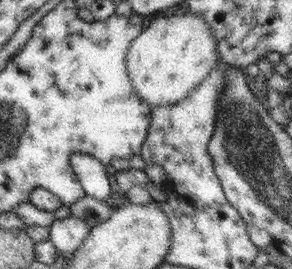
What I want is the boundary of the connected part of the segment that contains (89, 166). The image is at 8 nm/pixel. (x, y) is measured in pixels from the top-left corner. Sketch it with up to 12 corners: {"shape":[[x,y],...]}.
{"shape":[[72,154],[75,175],[88,196],[106,201],[113,194],[103,162]]}

